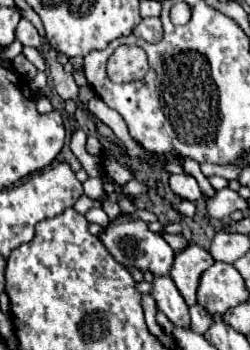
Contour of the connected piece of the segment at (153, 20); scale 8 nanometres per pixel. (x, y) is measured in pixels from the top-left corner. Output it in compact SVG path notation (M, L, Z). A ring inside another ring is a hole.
M148 17L148 19L142 19L132 33L148 43L158 43L162 39L162 23L158 17Z

